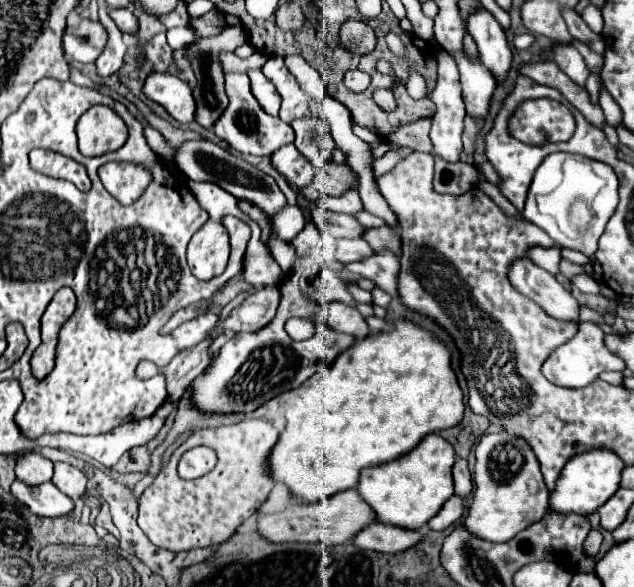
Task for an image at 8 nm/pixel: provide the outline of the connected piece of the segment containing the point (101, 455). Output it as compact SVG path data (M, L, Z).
M166 400L166 402L158 408L158 412L152 414L150 418L144 418L144 420L138 420L138 422L126 422L126 424L122 424L122 426L118 426L118 428L106 432L106 434L100 434L100 436L86 436L86 438L82 438L82 436L64 438L64 436L58 436L58 434L56 434L56 436L46 436L46 438L42 438L42 440L46 440L46 444L42 442L42 446L54 446L54 448L70 450L70 452L80 452L80 454L86 454L86 456L94 458L94 460L100 462L102 466L112 468L112 466L120 460L120 456L122 456L124 452L128 452L128 450L132 450L132 448L136 448L136 446L146 446L152 438L156 438L156 434L158 434L160 428L164 426L166 418L168 418L174 410L176 410L176 404L170 402L170 400Z

